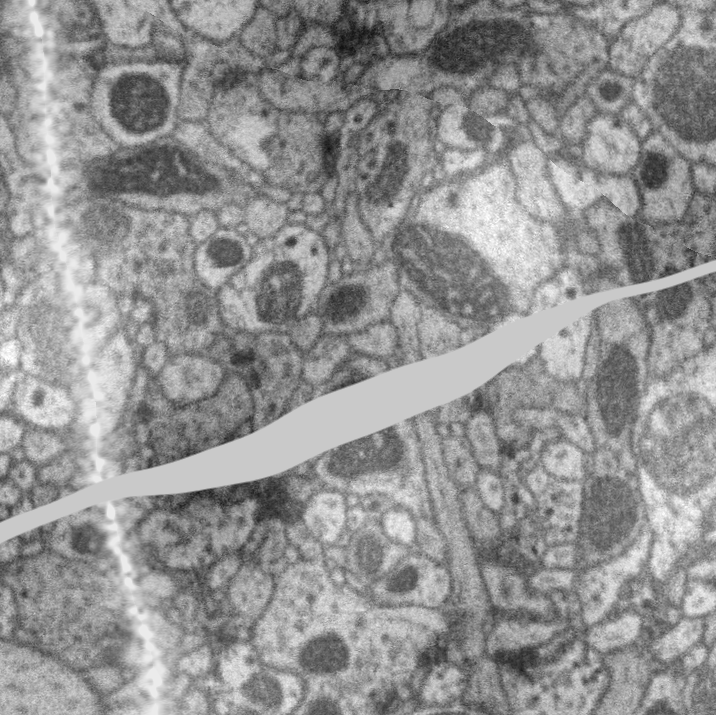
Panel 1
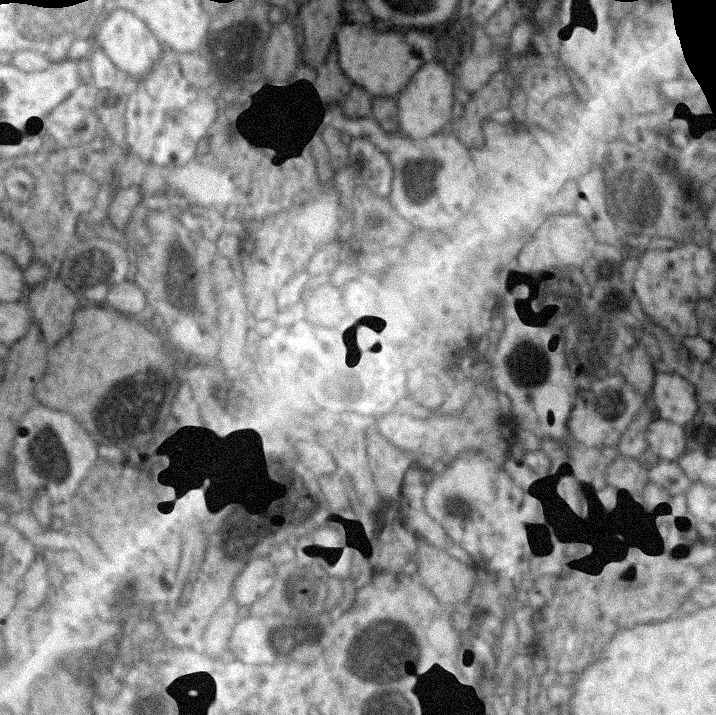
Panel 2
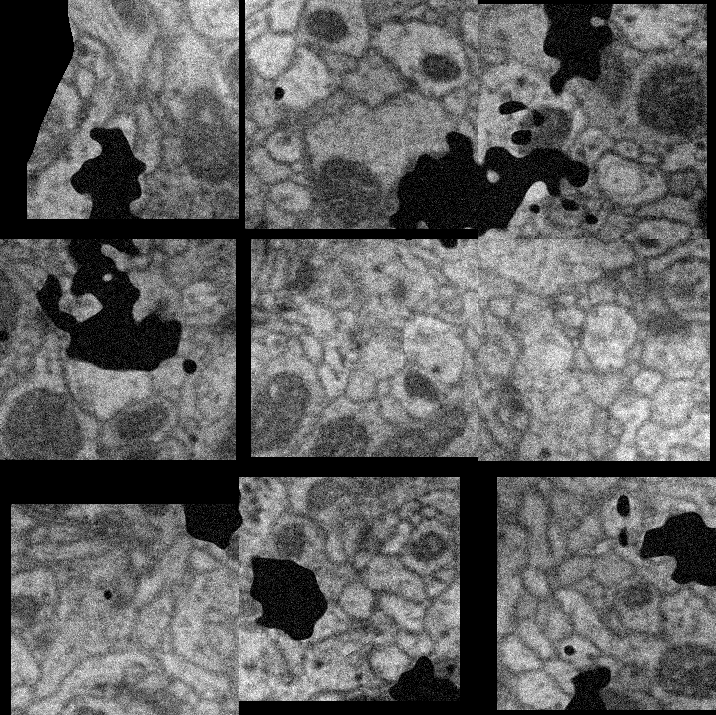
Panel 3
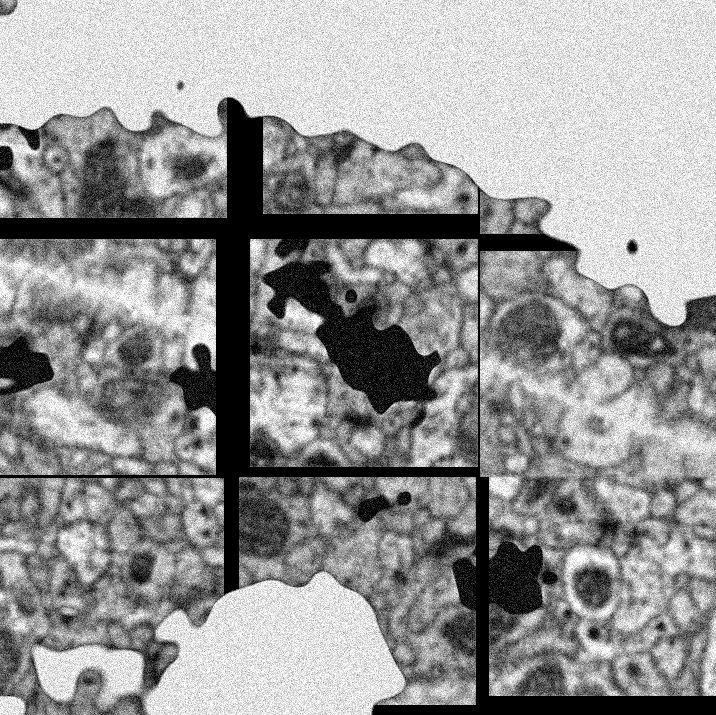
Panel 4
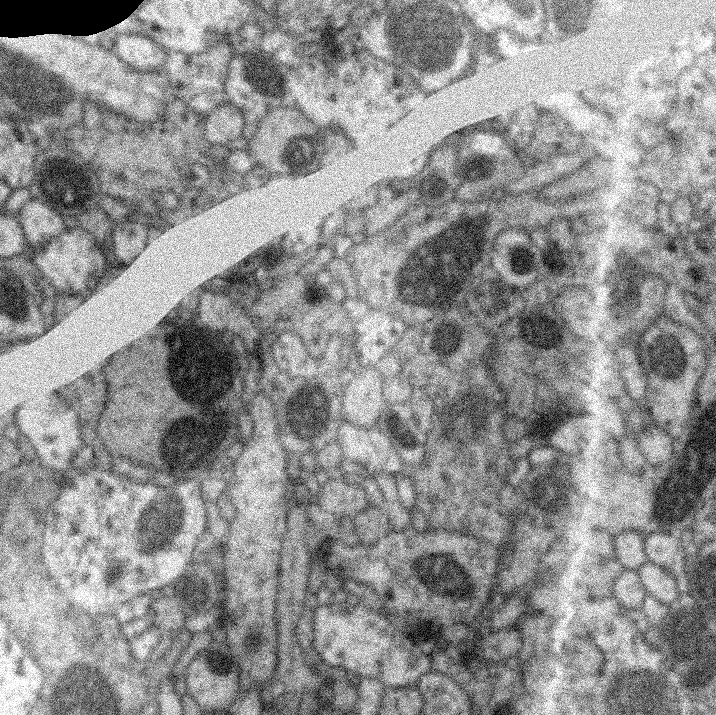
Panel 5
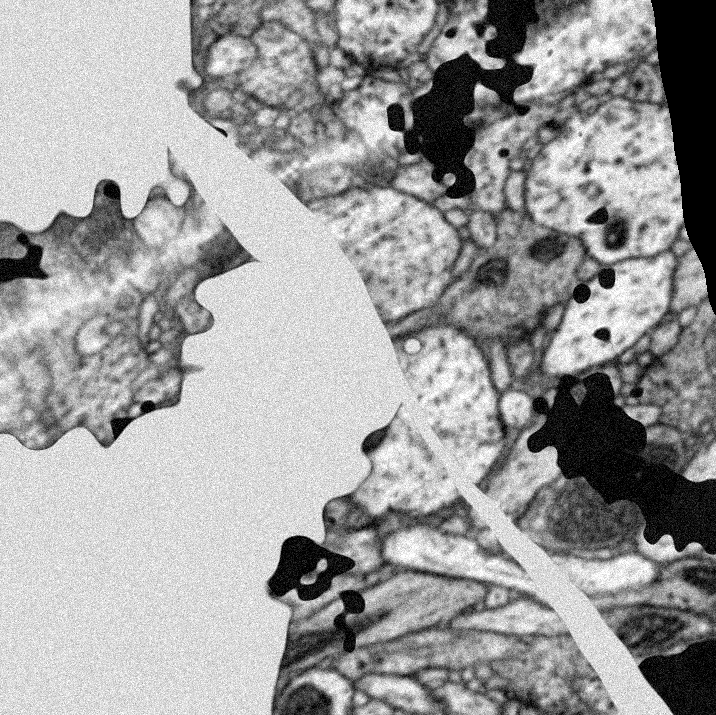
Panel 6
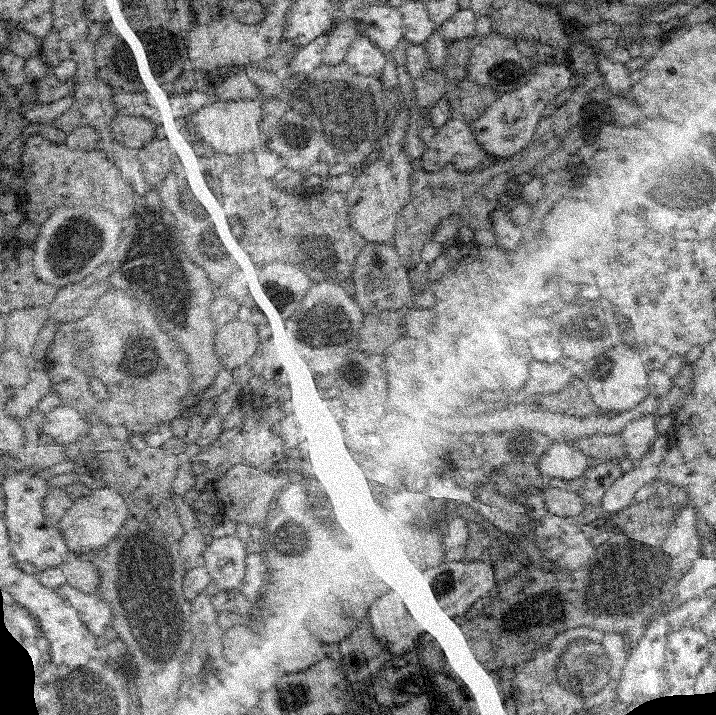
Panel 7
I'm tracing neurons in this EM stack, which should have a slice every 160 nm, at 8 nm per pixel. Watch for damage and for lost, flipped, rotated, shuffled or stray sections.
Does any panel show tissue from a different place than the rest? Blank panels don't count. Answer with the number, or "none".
6

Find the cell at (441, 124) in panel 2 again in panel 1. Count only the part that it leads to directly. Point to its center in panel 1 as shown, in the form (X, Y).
(124, 17)

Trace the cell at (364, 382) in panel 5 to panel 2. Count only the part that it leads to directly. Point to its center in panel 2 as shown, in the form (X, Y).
(326, 307)

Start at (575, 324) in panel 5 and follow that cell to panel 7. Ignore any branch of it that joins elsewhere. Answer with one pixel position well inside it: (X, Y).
(134, 131)

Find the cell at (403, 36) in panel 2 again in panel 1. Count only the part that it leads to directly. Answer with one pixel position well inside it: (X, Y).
(217, 9)

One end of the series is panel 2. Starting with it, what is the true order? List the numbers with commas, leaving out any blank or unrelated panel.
2, 1, 7, 4, 3, 5

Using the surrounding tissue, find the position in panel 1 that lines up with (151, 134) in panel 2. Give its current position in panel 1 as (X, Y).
(431, 18)

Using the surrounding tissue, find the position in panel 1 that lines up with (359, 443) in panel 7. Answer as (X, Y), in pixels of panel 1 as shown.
(400, 289)

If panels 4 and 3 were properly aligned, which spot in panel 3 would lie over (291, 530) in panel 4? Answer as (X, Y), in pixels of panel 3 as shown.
(218, 199)

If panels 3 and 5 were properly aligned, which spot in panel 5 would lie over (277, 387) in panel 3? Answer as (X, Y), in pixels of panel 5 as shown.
(400, 279)

